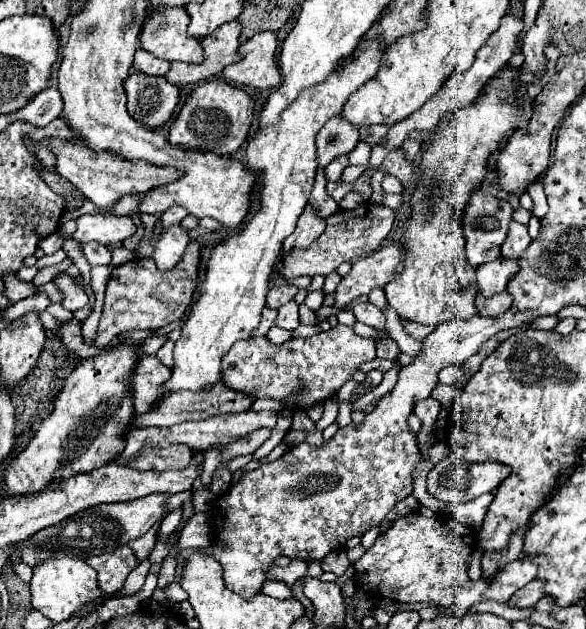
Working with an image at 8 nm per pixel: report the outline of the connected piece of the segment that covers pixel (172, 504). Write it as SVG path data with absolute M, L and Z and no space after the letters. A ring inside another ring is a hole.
M190 489L185 492L170 495L170 498L168 498L167 502L168 513L171 513L172 511L180 508L184 501L191 499L193 496L193 492L194 490Z

